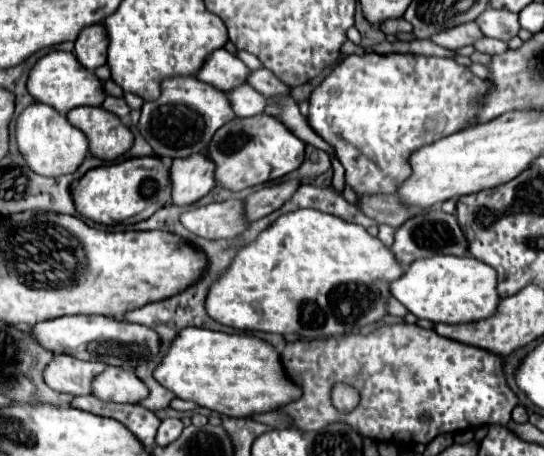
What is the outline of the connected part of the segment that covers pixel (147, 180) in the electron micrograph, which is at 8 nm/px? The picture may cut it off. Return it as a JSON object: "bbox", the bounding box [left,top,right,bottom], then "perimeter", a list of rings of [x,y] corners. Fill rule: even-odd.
{"bbox":[72,157,170,225],"perimeter":[[[134,157],[122,163],[102,165],[90,169],[76,187],[72,187],[72,201],[76,211],[92,219],[100,225],[114,225],[114,223],[128,223],[138,215],[138,221],[148,219],[160,207],[170,203],[170,173],[168,167],[162,163],[160,157]]]}

